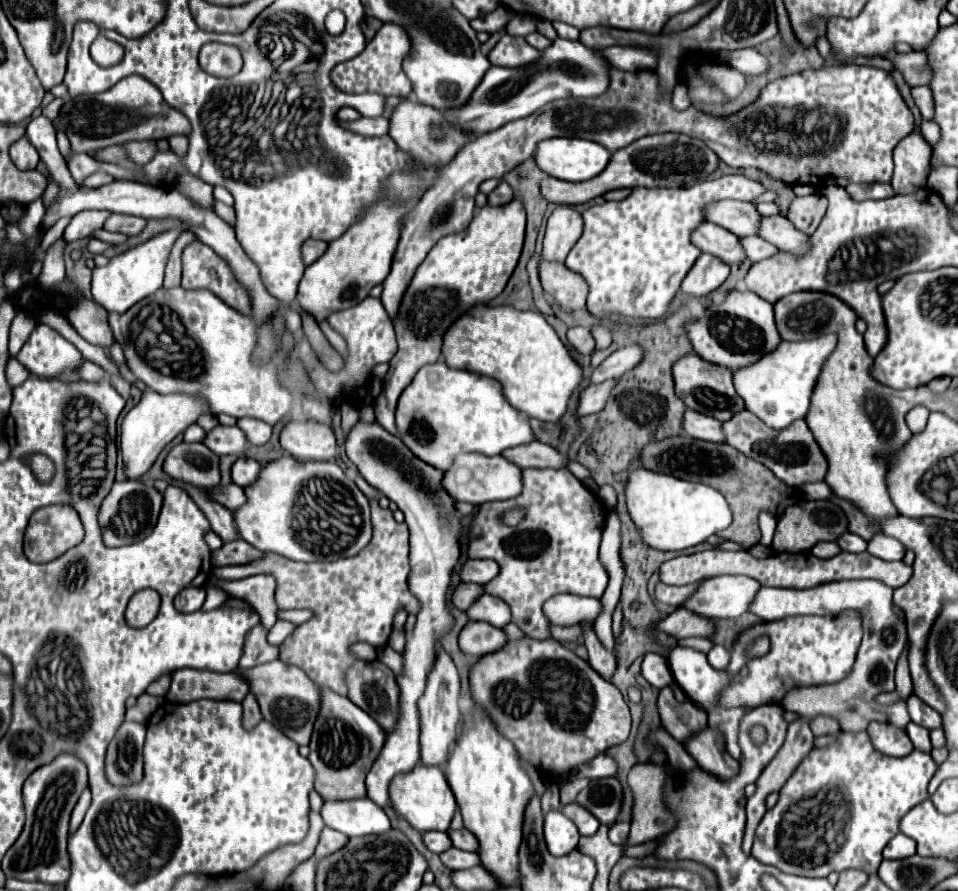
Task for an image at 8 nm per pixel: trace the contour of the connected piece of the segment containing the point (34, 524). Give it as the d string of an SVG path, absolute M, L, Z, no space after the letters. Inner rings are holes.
M50 506L52 510L38 510L32 514L30 524L26 528L26 538L24 538L24 554L32 562L50 562L58 556L62 556L68 548L76 546L82 542L82 522L78 518L78 512L70 506Z

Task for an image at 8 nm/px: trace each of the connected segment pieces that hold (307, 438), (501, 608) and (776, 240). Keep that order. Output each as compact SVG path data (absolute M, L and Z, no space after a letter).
M320 422L286 424L280 444L296 460L334 460L338 448L332 430Z
M490 594L482 596L482 600L478 600L478 604L474 604L474 608L466 610L466 614L470 616L470 620L482 620L496 628L504 628L506 624L512 622L508 604L504 604L502 600L490 596Z
M766 216L762 220L762 238L798 258L810 250L810 236L800 232L786 216Z

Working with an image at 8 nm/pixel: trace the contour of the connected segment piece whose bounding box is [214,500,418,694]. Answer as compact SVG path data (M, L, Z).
M370 500L372 506L372 526L374 526L374 536L370 544L354 558L342 558L338 562L292 562L288 558L282 558L278 554L264 554L262 560L254 564L244 564L244 566L222 566L214 568L214 578L218 580L238 580L244 576L254 576L254 574L270 574L276 578L276 604L278 608L308 608L314 612L314 618L310 622L304 622L294 630L292 636L288 636L282 646L280 646L280 660L286 664L294 664L302 668L318 686L330 688L336 694L346 694L346 684L342 682L346 664L350 660L356 660L348 652L350 644L354 642L368 642L372 646L384 646L390 636L392 628L392 618L400 606L408 610L408 614L418 612L418 604L414 604L414 596L410 596L408 590L408 528L406 524L398 524L392 518L390 510L382 510L376 500Z

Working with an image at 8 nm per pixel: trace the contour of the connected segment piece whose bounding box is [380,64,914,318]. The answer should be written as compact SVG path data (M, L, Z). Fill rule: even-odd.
M848 64L848 66L838 66L838 68L804 70L802 74L798 72L786 78L778 78L762 90L760 98L752 106L744 108L740 114L734 114L730 118L714 118L714 116L698 112L696 108L686 108L684 112L676 112L672 108L670 98L660 100L656 72L644 70L644 72L632 74L624 70L614 70L614 80L610 82L610 92L606 92L606 96L598 96L598 100L558 100L554 104L548 104L546 108L540 108L536 114L532 114L532 118L508 122L502 128L480 134L470 144L466 144L466 148L462 148L462 152L458 152L458 156L454 156L454 160L446 164L446 168L440 170L438 180L422 196L418 208L414 208L414 212L410 212L410 216L406 218L406 224L402 226L402 236L392 260L392 270L382 284L384 290L382 290L380 300L388 316L394 318L394 308L398 308L398 300L402 298L406 284L410 282L410 276L414 276L414 268L422 264L430 248L442 236L462 232L470 224L474 216L474 208L476 208L478 186L488 178L500 180L506 172L510 172L510 168L518 166L522 160L532 158L540 140L550 140L556 136L586 138L586 140L606 146L610 152L616 152L646 134L680 132L680 134L688 134L692 138L702 140L728 166L734 166L734 168L754 166L762 170L764 174L768 174L770 178L786 182L788 186L812 184L816 188L824 188L830 184L846 186L848 182L890 182L890 176L894 170L892 150L912 130L914 130L912 112L908 104L904 102L894 78L890 76L890 72L882 68L874 68L874 66ZM634 92L638 92L638 100L630 100Z

